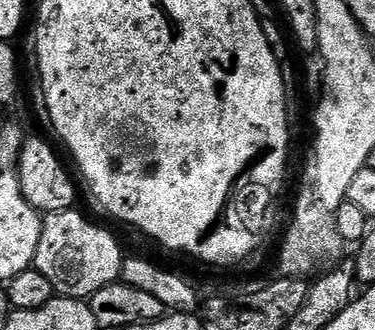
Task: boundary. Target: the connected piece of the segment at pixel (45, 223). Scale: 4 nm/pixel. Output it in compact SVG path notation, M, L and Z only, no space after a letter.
M73 209L43 216L34 270L50 281L57 296L87 301L94 293L98 293L98 289L106 289L106 285L120 279L126 252L106 228L91 223L78 212Z

